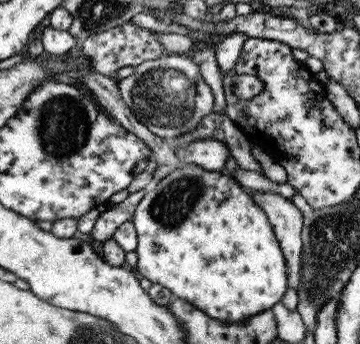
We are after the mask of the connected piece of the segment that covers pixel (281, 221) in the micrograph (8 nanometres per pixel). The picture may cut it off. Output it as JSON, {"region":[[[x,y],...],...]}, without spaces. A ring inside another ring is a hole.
{"region":[[[248,193],[264,212],[280,246],[286,264],[286,284],[297,293],[302,269],[302,214],[300,210],[279,194]]]}

